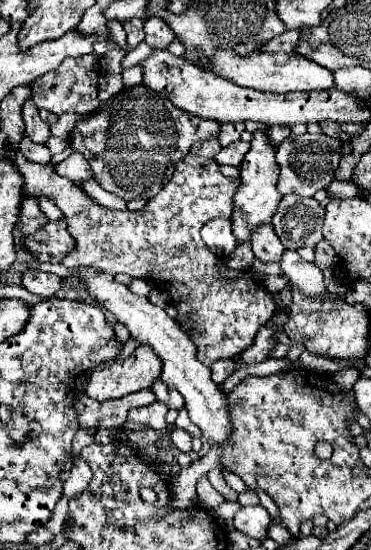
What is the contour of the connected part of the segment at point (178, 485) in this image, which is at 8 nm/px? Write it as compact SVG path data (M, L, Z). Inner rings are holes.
M217 445L210 446L208 454L202 456L202 460L196 460L196 462L192 462L192 466L182 468L178 478L170 486L170 494L172 494L170 506L172 508L192 508L196 504L196 500L198 500L196 482L198 482L198 478L206 476L206 472L212 468L222 470L220 454L222 454L222 450Z

